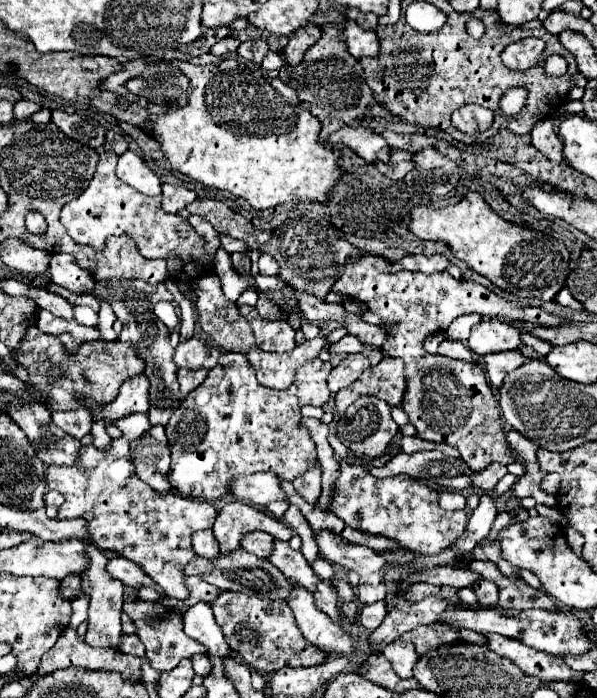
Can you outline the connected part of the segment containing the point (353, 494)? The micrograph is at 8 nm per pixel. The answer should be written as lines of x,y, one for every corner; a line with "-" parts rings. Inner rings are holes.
340,463
340,475
334,481
330,509
356,529
364,529
372,535
384,535
400,541
404,549
420,555
436,555
460,533
464,533
468,517
466,511
446,511
438,505
437,491
429,488
423,481
410,477
388,477
376,479
364,467

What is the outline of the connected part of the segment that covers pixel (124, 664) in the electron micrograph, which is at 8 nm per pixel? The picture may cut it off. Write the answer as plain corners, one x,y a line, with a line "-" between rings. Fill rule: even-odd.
68,627
60,633
56,645
42,657
40,669
36,677
44,673
52,673
64,667
86,667
86,669
104,669
116,671
122,677
136,677
140,679
140,657
124,655
118,649
96,649
90,647
84,639
78,637
76,629

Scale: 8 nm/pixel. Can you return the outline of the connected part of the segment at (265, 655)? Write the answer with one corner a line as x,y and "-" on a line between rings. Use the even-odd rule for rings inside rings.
224,591
212,603
212,611
232,651
258,673
276,673
282,667
312,667
326,663
326,653
304,641
304,635
300,633
284,599
260,599

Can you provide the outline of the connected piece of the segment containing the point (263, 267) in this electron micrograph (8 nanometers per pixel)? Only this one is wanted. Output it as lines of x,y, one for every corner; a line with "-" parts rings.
262,255
262,257
260,257
260,273
262,273
262,275
276,275
276,273
278,273
276,261
274,261
270,255

